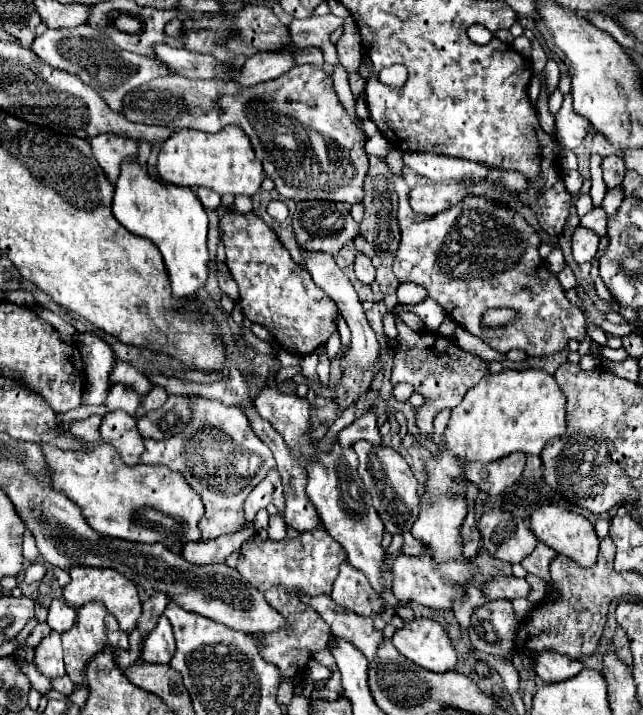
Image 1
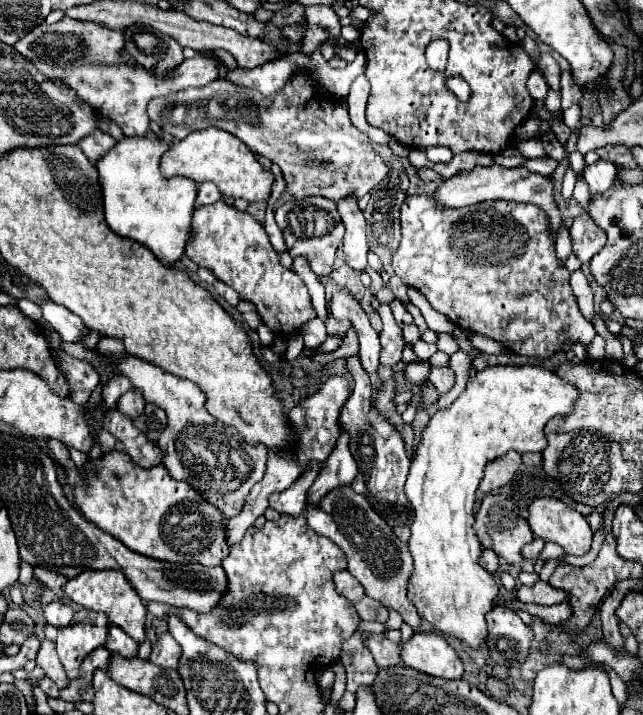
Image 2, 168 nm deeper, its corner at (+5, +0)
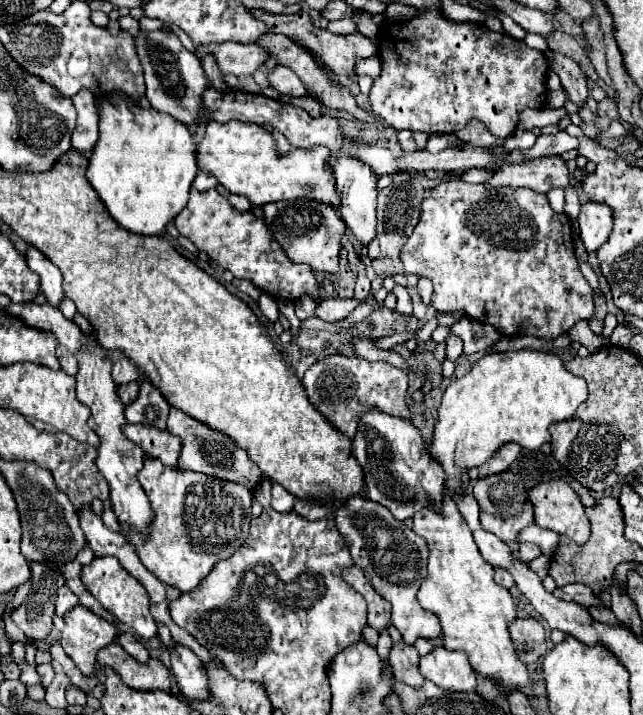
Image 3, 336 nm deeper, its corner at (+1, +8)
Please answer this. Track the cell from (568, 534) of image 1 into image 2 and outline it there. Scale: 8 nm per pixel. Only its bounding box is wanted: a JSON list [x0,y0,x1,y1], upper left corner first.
[528,498,592,556]

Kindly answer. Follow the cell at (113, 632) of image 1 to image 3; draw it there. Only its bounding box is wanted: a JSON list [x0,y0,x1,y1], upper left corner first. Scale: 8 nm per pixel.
[118,632,150,664]

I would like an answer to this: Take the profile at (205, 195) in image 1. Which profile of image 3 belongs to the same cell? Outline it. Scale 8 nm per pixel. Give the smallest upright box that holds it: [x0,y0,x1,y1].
[192,172,218,190]

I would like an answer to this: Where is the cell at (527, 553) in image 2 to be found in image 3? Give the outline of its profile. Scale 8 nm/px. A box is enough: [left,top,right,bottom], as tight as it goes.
[518,542,542,562]

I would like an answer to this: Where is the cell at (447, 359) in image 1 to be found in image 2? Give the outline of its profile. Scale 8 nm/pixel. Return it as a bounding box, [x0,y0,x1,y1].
[390,300,412,328]

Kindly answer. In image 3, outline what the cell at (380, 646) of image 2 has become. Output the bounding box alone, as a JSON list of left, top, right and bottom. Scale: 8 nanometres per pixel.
[390,640,424,690]

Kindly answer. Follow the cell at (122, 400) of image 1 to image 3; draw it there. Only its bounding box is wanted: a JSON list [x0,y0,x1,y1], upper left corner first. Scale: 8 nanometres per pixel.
[112,358,142,386]

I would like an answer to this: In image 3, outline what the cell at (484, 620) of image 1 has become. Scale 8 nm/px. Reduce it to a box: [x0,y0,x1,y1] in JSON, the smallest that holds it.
[510,618,546,664]

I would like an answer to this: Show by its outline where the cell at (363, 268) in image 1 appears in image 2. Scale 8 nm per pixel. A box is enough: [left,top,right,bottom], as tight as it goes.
[338,198,368,272]

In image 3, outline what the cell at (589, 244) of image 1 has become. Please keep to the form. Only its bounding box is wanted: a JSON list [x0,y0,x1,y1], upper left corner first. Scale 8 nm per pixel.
[578,202,612,252]

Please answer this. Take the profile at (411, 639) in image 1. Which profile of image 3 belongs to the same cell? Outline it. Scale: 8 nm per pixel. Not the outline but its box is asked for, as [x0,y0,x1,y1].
[420,646,476,692]

